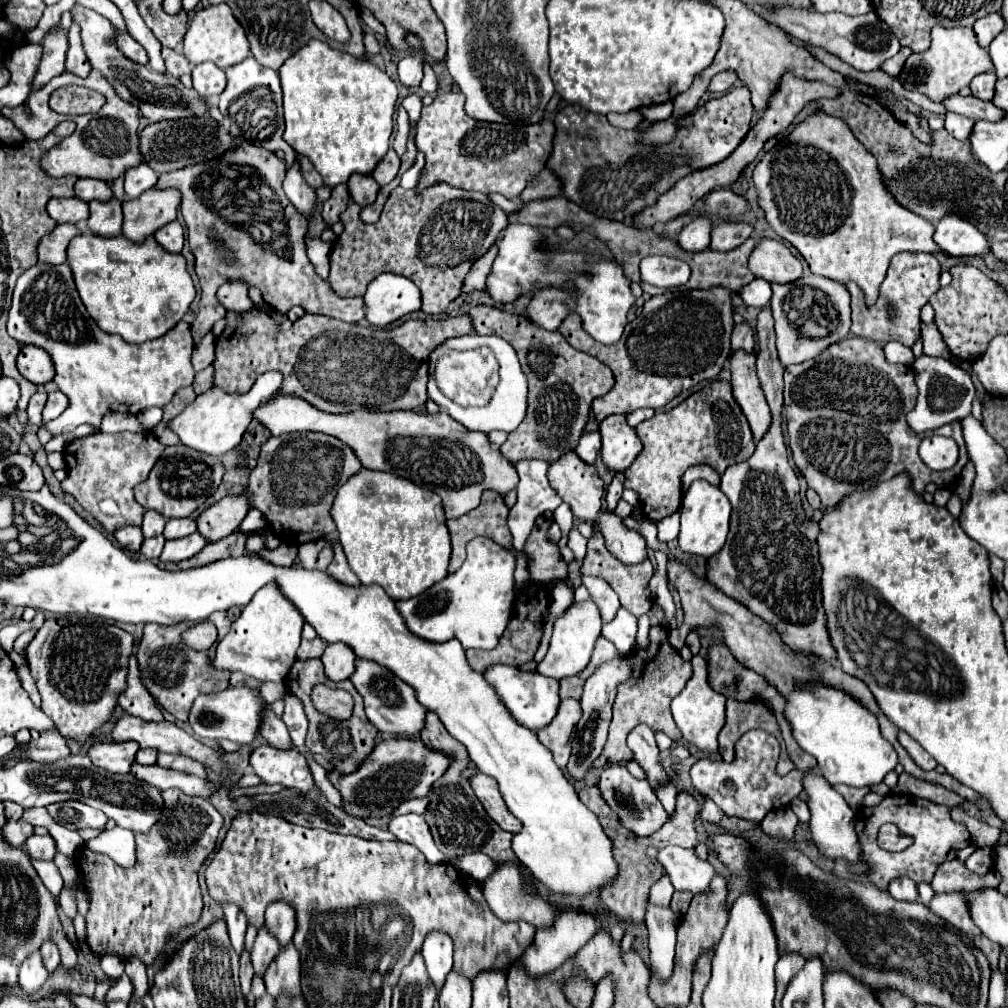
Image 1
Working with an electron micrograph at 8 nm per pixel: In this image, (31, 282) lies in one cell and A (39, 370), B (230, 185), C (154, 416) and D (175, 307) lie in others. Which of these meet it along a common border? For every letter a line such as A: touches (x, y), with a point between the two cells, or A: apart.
A: touches (47, 353)
B: touches (190, 332)
C: touches (149, 407)
D: touches (108, 331)

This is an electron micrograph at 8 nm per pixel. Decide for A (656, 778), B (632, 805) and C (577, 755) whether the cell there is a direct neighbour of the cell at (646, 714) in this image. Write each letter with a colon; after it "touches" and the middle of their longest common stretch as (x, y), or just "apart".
A: touches (631, 731)
B: touches (614, 763)
C: touches (611, 708)

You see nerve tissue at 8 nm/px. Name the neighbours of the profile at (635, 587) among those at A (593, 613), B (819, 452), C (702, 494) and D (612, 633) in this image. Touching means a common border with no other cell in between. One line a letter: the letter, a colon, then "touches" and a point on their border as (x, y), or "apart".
A: apart
B: apart
C: apart
D: touches (629, 611)

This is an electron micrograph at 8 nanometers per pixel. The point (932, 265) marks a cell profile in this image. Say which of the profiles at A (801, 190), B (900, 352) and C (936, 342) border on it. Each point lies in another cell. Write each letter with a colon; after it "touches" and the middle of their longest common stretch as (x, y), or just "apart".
A: touches (885, 276)
B: touches (900, 342)
C: touches (920, 329)

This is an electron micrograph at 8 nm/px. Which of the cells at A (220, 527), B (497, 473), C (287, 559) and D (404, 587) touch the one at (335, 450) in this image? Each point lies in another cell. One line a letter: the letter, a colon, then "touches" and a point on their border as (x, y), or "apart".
A: touches (248, 499)
B: touches (329, 435)
C: touches (289, 543)
D: touches (335, 497)

